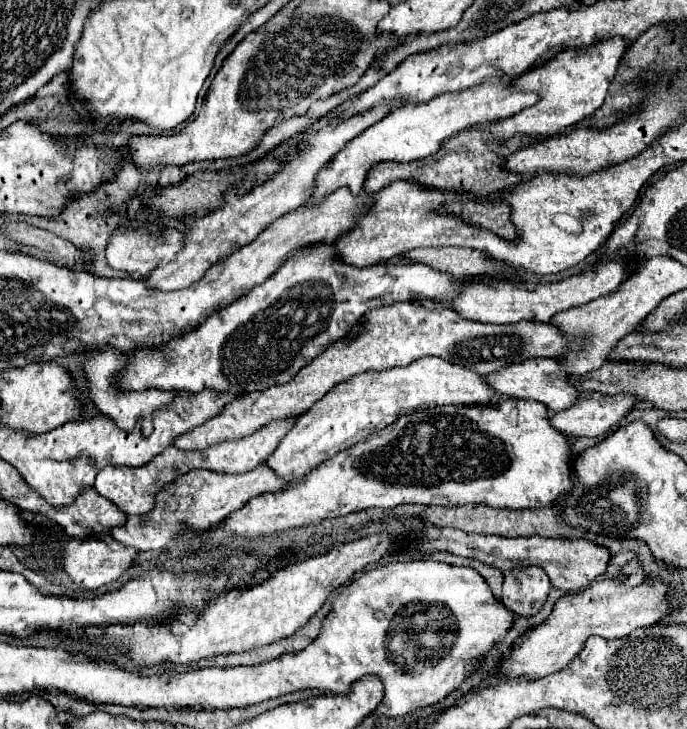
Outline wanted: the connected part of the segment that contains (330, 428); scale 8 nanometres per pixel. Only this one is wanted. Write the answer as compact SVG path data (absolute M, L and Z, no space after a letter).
M436 356L418 358L408 366L388 368L380 372L362 372L338 384L306 414L302 414L302 418L294 422L292 430L280 440L280 444L264 464L292 486L302 482L316 466L320 466L336 452L342 452L368 438L376 430L390 426L404 414L422 412L442 404L488 404L492 396L494 390L490 390L482 382L482 376L474 374L474 370L444 362Z

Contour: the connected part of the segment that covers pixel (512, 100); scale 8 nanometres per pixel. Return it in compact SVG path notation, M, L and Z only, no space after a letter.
M488 78L486 82L460 90L460 92L446 92L436 98L432 98L426 104L418 106L400 106L394 108L392 114L382 118L380 122L366 128L358 138L352 138L320 172L314 182L314 192L308 198L306 204L320 204L328 194L332 194L338 188L348 188L354 196L362 192L362 182L366 180L366 170L374 166L374 162L394 160L394 162L414 162L420 158L426 158L430 154L436 154L440 146L448 140L458 136L460 132L484 126L496 120L510 118L518 114L520 110L532 106L538 102L538 94L522 94L518 90L512 90L512 80L506 78Z

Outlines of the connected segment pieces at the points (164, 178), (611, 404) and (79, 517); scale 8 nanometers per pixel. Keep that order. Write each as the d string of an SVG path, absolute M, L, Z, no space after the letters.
M162 166L160 168L160 180L158 186L166 188L166 186L174 186L178 182L182 182L182 168L180 166Z
M582 392L570 408L550 416L550 426L572 438L602 436L620 424L620 420L634 408L634 402L636 400L630 398L630 394L606 396Z
M86 490L66 510L46 510L68 536L86 538L88 534L108 534L116 526L124 526L126 514L96 490Z

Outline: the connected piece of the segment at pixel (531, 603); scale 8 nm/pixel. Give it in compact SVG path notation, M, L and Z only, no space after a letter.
M528 566L526 570L512 570L504 574L502 604L516 616L530 618L538 614L550 592L550 580L544 570Z

